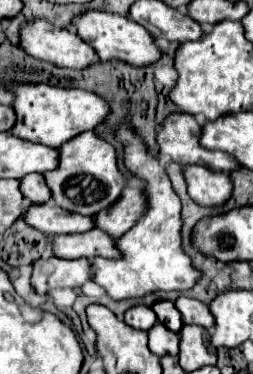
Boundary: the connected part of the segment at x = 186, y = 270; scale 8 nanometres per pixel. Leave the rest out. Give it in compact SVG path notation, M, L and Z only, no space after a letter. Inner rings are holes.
M124 124L118 128L116 138L124 144L126 168L134 172L138 178L144 180L144 190L148 196L148 212L140 218L140 222L118 238L118 248L124 254L120 260L108 258L94 258L94 282L98 282L110 298L126 300L126 298L142 298L150 292L158 290L190 290L202 278L202 272L194 268L190 254L182 248L182 216L180 216L180 198L170 186L170 180L164 168L158 164L156 158L148 154L146 144L136 136L136 132Z

